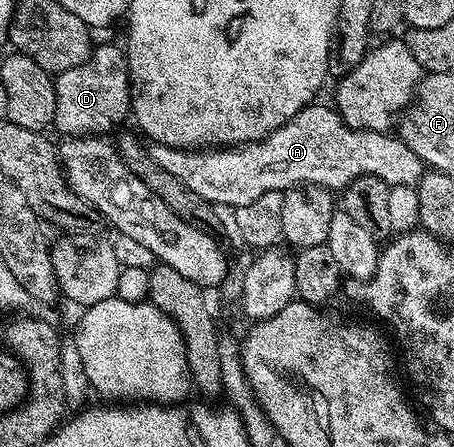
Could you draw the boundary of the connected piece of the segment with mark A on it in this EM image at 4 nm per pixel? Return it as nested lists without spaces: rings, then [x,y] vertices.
[[[319,104],[305,106],[268,137],[248,141],[246,145],[194,150],[155,143],[149,152],[161,171],[169,171],[189,191],[216,207],[231,205],[232,210],[261,199],[269,191],[283,193],[297,185],[319,185],[323,189],[342,191],[359,177],[376,177],[389,187],[418,185],[425,172],[424,163],[398,136],[349,127],[330,104]]]

